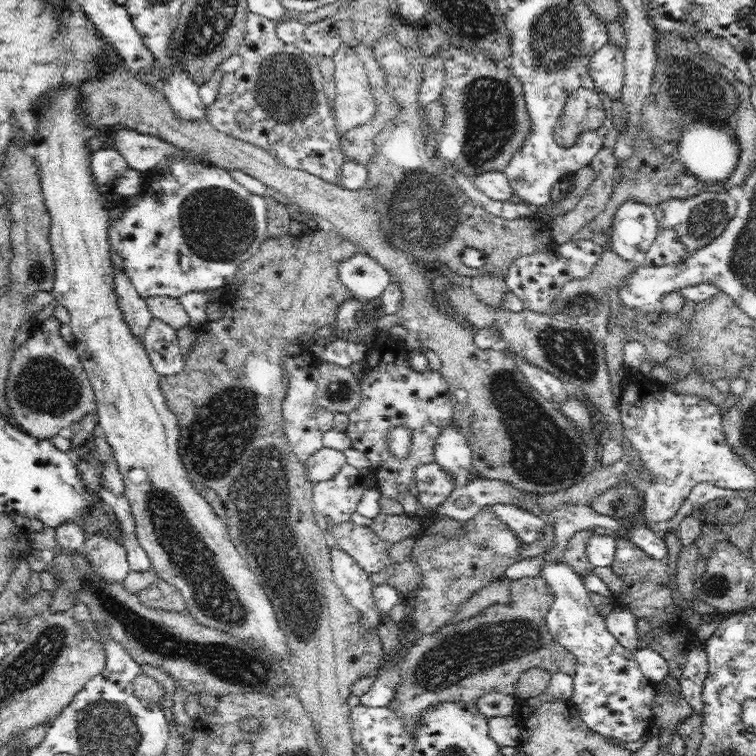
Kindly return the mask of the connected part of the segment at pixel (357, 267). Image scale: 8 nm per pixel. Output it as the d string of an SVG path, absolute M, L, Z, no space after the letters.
M356 252L338 268L340 282L361 301L372 302L391 282L384 267L363 252Z

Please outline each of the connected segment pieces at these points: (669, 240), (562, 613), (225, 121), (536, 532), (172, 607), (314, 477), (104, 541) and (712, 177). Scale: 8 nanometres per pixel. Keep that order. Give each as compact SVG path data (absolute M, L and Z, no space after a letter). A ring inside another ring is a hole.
M672 229L659 230L657 238L646 252L645 263L649 267L658 267L680 263L686 257L686 247Z
M563 560L546 561L539 576L546 580L553 592L553 603L545 616L548 630L556 642L564 645L577 659L570 703L593 732L622 742L638 741L654 726L652 704L656 698L656 683L642 675L635 660L635 650L628 651L611 635L582 577L572 566Z
M248 11L245 18L244 40L238 50L242 59L240 70L230 71L221 76L215 101L207 108L205 117L216 130L237 139L252 143L268 151L276 162L286 167L302 169L322 181L336 185L344 166L346 156L341 144L341 132L329 107L324 92L323 77L316 57L302 52L296 43L287 43L277 35L277 26L268 17ZM238 112L246 112L252 124L244 130L236 122Z
M496 503L491 505L491 509L499 518L500 523L512 530L522 542L531 543L542 536L545 520L538 518L524 508Z
M158 578L152 584L138 592L139 601L144 606L159 608L160 610L186 612L186 603L179 590Z
M322 447L317 451L308 458L308 462L305 464L307 479L313 484L334 478L342 466L347 464L347 460L341 451L328 447Z
M105 532L92 534L83 544L91 567L106 582L123 582L131 571L127 550L115 538Z
M690 124L682 130L678 147L678 161L686 165L696 177L707 183L720 186L730 177L739 161L739 146L735 131L721 124ZM722 180L722 182L720 182Z

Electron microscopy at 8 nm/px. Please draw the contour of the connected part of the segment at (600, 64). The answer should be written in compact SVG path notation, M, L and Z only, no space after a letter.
M609 41L591 57L588 70L596 89L602 89L613 101L620 100L625 71L622 50Z

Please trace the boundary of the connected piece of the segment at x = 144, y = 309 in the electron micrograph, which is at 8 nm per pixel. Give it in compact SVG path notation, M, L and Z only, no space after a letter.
M114 267L114 290L117 303L134 337L143 339L144 331L148 330L153 315L149 306L142 298L135 286L131 283L129 276L120 268Z

